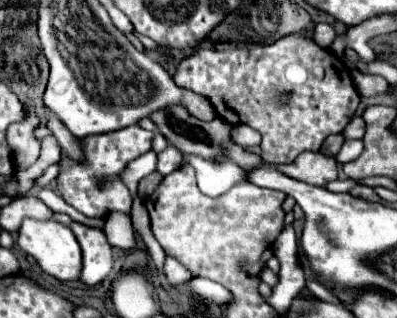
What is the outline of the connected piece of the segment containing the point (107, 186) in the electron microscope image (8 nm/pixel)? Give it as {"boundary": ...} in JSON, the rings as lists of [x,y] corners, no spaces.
{"boundary":[[[128,126],[116,132],[108,132],[108,134],[98,134],[98,136],[90,136],[80,140],[84,154],[86,154],[86,162],[74,162],[70,158],[62,158],[60,160],[60,174],[58,174],[58,192],[62,194],[62,198],[74,206],[78,212],[82,212],[84,216],[90,218],[102,218],[110,212],[124,212],[128,214],[132,208],[132,194],[130,190],[124,186],[124,182],[120,180],[120,172],[128,166],[128,162],[132,162],[134,158],[142,156],[144,152],[148,152],[152,148],[152,138],[154,132],[142,130],[140,126]]]}

